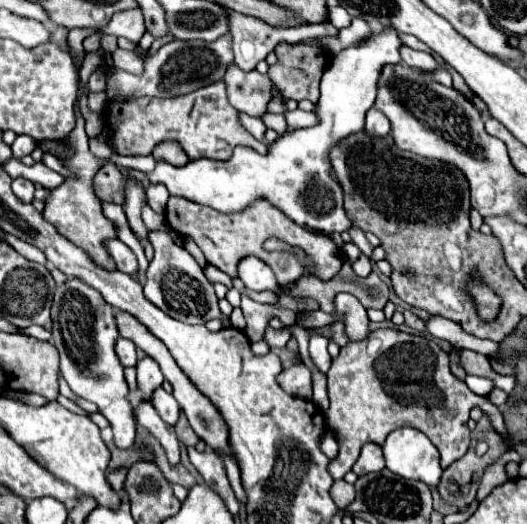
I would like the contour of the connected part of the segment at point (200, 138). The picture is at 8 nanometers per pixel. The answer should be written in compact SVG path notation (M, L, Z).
M223 81L173 99L131 97L111 101L107 107L107 121L111 121L115 129L115 149L119 149L119 155L151 155L155 145L163 141L179 143L189 159L213 157L225 161L231 157L235 145L247 145L255 147L259 153L267 153L267 145L239 125L237 109L231 109Z

